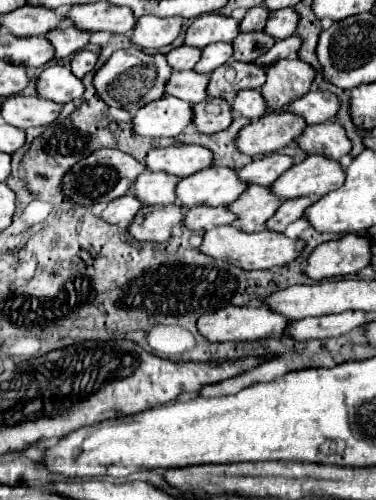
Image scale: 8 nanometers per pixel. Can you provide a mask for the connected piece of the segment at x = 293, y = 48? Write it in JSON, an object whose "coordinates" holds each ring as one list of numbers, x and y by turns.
{"coordinates":[[292,35,292,37,288,37,288,39,282,39,282,41,276,41,276,45,274,45,268,53,264,53,262,57,258,57,256,63,262,65,262,67,270,67,270,65,274,65,274,63,280,61,280,59,296,57,300,45,302,45,302,41,300,41,300,37,296,37,296,35]]}

